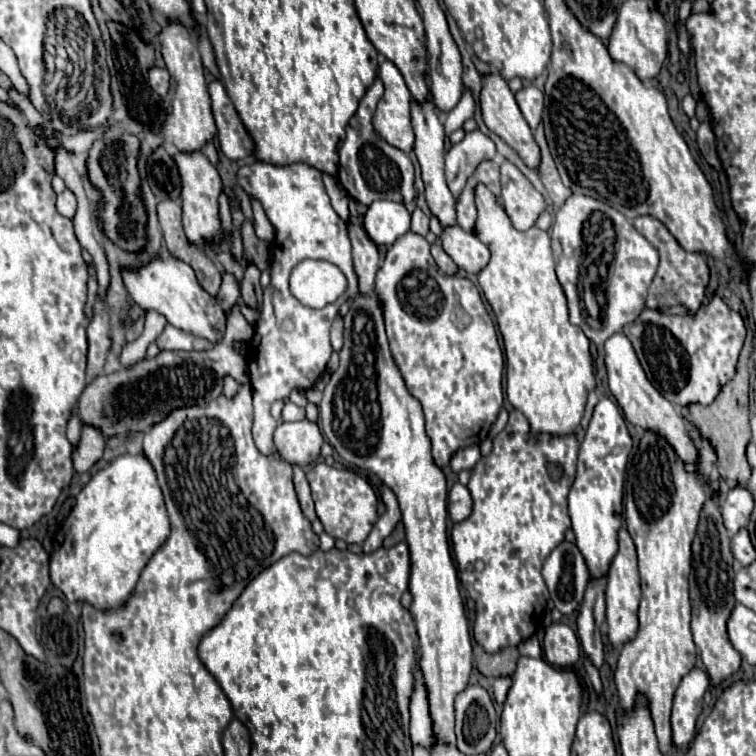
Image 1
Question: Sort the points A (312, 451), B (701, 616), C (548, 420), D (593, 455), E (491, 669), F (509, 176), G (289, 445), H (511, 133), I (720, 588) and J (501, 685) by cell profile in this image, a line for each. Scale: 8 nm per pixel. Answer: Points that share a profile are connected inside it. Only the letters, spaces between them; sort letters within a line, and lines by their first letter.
A G
B I
C
D
E
F
H
J

